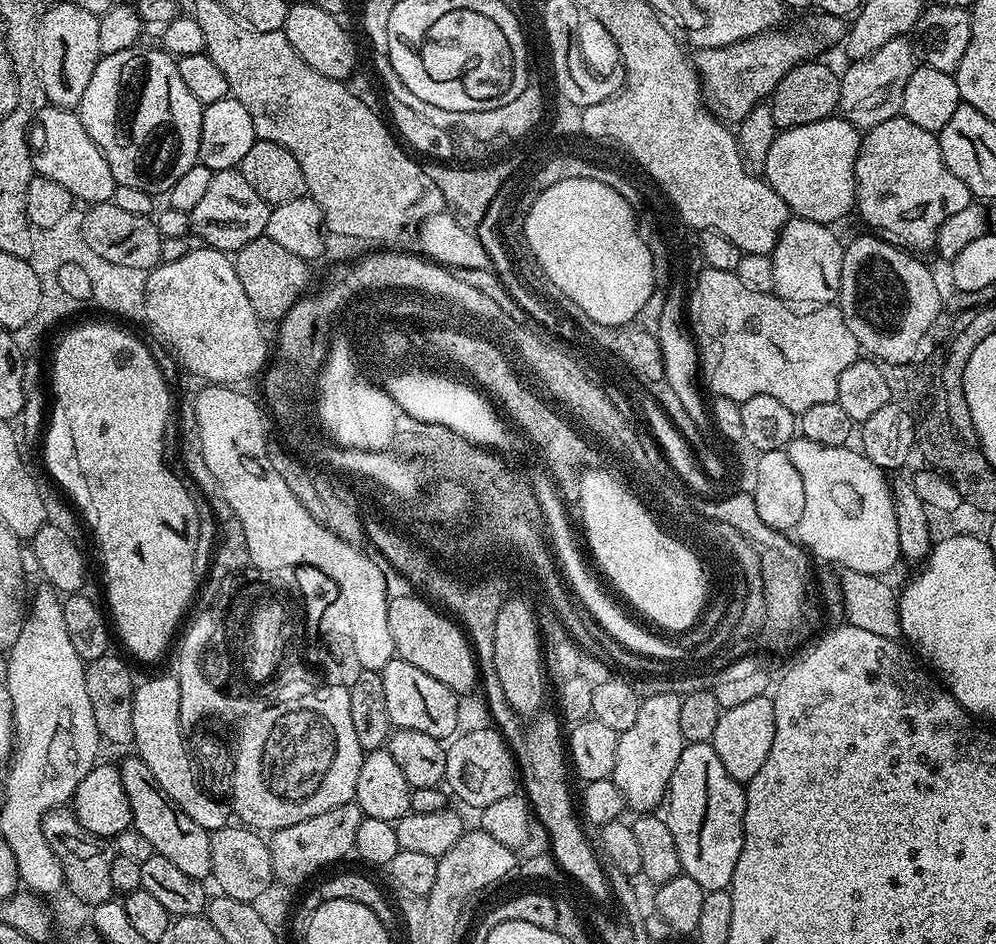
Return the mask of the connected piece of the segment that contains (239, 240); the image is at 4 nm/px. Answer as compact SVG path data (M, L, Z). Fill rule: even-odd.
M239 167L227 168L221 172L213 172L210 187L206 195L194 206L190 213L191 231L201 236L203 243L209 248L216 248L225 254L235 253L237 248L246 246L246 242L254 242L254 238L264 235L266 222L270 222L273 205L268 204L254 191L254 186L242 178Z

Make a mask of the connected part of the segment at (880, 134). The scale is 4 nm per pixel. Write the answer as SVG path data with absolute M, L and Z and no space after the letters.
M901 114L886 122L878 122L878 126L861 135L856 159L854 208L872 227L869 229L909 249L932 250L936 247L936 231L942 222L946 222L950 214L958 214L958 210L963 210L973 200L966 182L946 166L937 133L914 126L914 122Z

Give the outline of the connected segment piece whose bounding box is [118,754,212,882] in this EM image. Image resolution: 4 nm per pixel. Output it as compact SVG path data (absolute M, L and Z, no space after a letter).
M135 754L129 756L129 760L119 761L118 767L122 773L124 788L128 792L128 801L132 804L132 827L138 830L138 834L142 834L150 841L155 855L170 858L170 862L174 862L174 866L178 866L183 872L190 874L190 878L201 882L207 881L212 876L210 833L202 826L190 822L190 818L186 818L186 814L182 814L179 806L164 793L162 786L158 786L154 774L150 774L150 766L146 766L146 762L142 762L140 757Z

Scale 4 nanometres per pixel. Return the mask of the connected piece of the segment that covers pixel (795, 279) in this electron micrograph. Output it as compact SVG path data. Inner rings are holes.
M799 218L789 219L785 224L782 240L782 247L775 253L774 263L777 269L783 273L783 283L785 280L786 283L796 287L792 292L793 298L816 300L812 302L831 301L840 291L840 275L844 257L842 240L840 244L839 238L832 233L829 225ZM796 243L804 244L804 248Z

